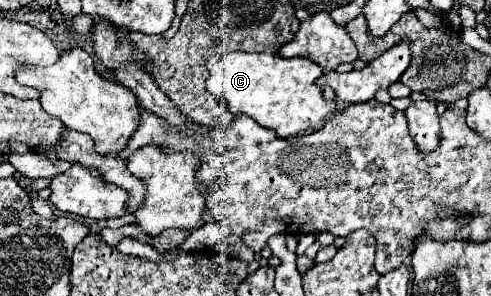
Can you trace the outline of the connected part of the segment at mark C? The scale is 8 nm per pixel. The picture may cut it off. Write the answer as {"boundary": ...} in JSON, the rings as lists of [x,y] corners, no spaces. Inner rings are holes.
{"boundary":[[[228,52],[212,56],[206,62],[206,68],[210,72],[208,90],[216,98],[224,96],[232,114],[250,116],[260,126],[274,130],[278,138],[308,134],[320,128],[326,118],[336,112],[336,104],[324,99],[322,88],[316,86],[316,78],[320,78],[324,70],[308,58]]]}

